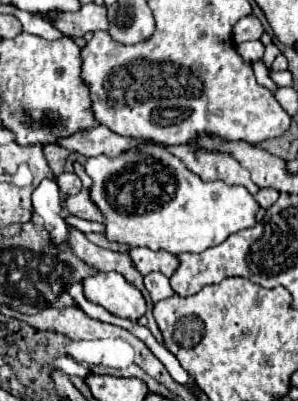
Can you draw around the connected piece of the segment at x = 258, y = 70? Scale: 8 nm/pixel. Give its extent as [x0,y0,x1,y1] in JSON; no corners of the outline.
[252,61,278,91]

